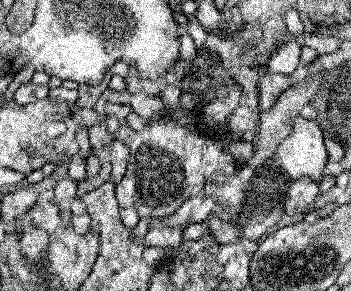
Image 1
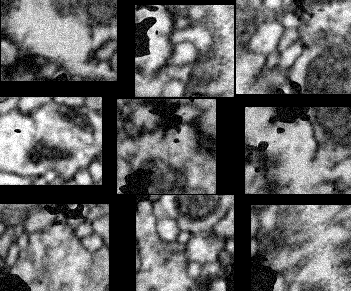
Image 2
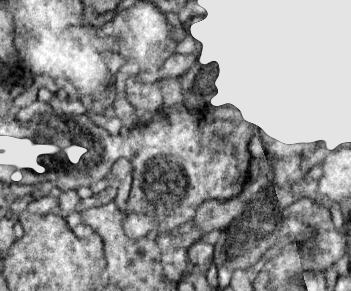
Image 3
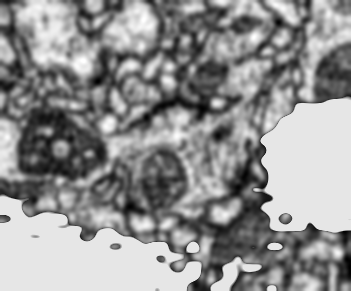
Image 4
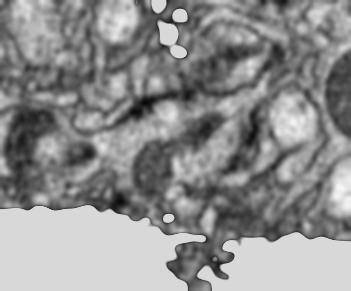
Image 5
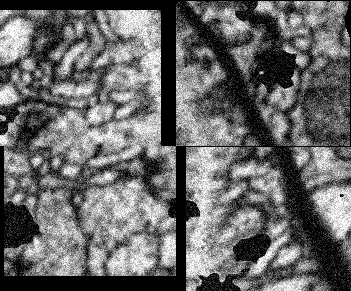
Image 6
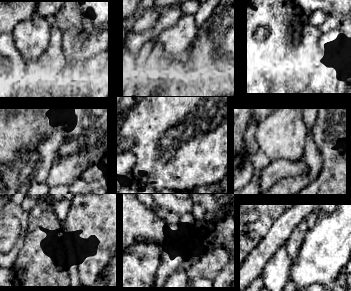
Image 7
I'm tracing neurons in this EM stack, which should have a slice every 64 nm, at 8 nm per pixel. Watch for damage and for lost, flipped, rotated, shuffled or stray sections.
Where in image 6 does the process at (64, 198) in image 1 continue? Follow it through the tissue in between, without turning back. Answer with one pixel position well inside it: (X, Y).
(82, 151)

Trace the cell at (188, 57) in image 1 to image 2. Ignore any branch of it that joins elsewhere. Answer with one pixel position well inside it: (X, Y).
(184, 54)

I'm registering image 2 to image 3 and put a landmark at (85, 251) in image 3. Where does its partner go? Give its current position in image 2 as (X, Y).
(92, 260)

